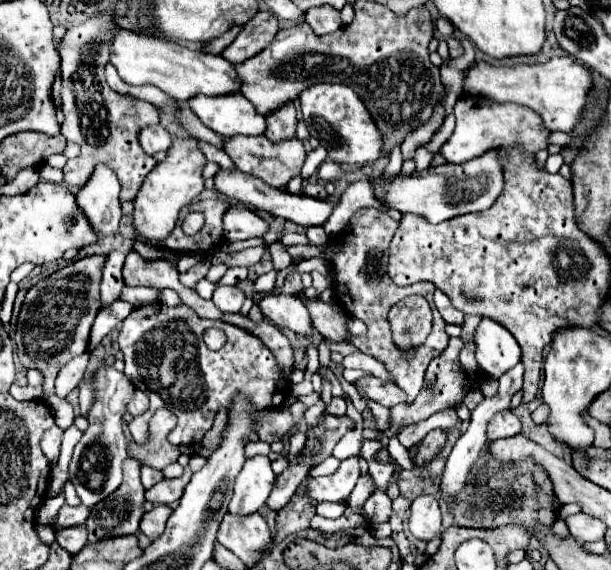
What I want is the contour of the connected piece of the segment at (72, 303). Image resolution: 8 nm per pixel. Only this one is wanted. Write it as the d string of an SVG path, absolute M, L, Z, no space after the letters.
M105 254L81 258L63 270L39 280L25 296L17 322L17 354L25 368L37 368L43 374L45 396L53 394L57 372L73 356L79 356L89 346L89 330L99 308L99 284L105 266Z

